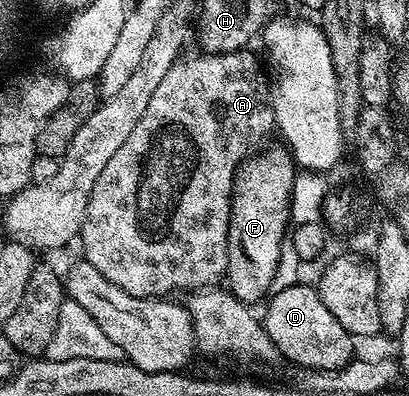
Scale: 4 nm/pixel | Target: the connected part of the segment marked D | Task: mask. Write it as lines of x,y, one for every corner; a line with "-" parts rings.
298,282
287,286
286,289
274,292
268,297
265,306
265,316
263,312
265,329
271,338
271,342
275,342
278,353
284,359
286,356
287,359
294,360
297,364
302,364
302,369
319,372
342,368
347,366
350,360
354,359
354,337
350,336
347,330
343,330
343,326
339,326
339,318
335,318
335,314
331,314
331,310
327,310
327,306
323,306
323,298
319,298
317,289
312,283
304,284
304,282

